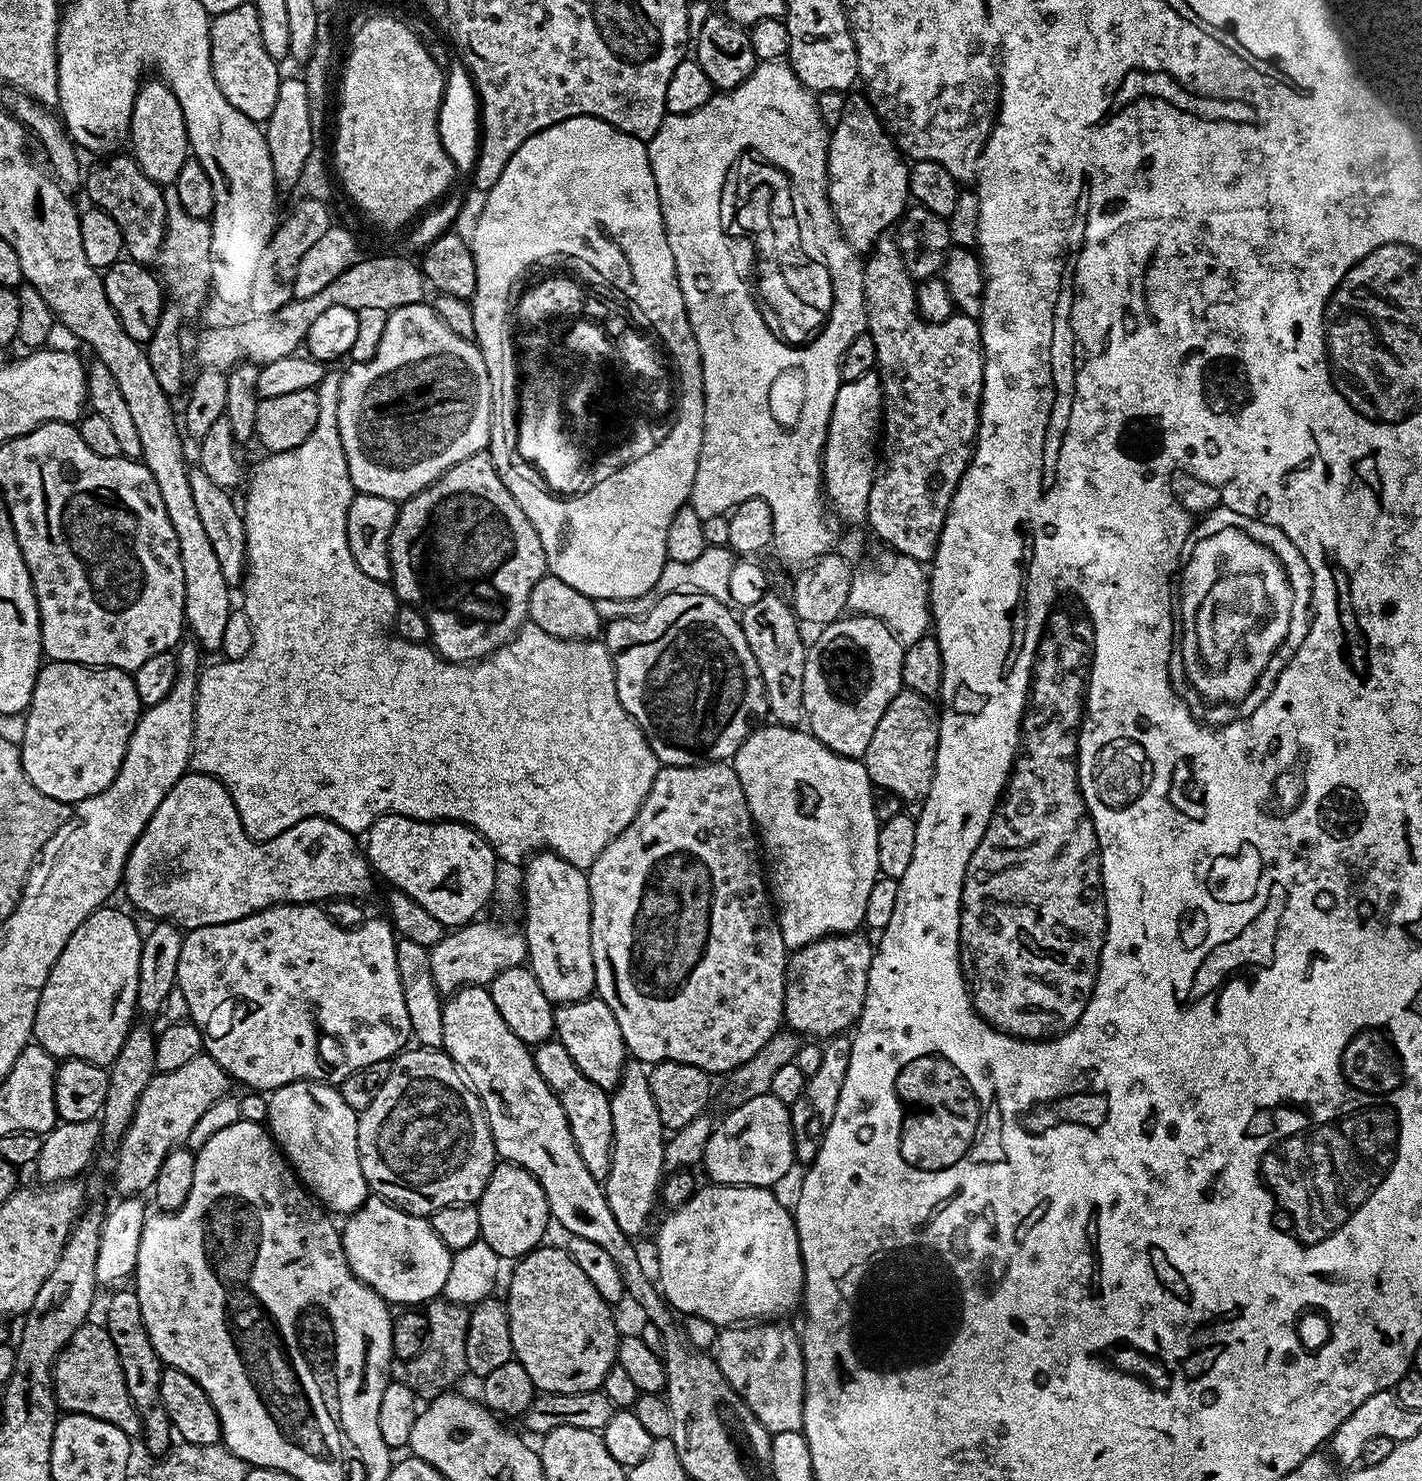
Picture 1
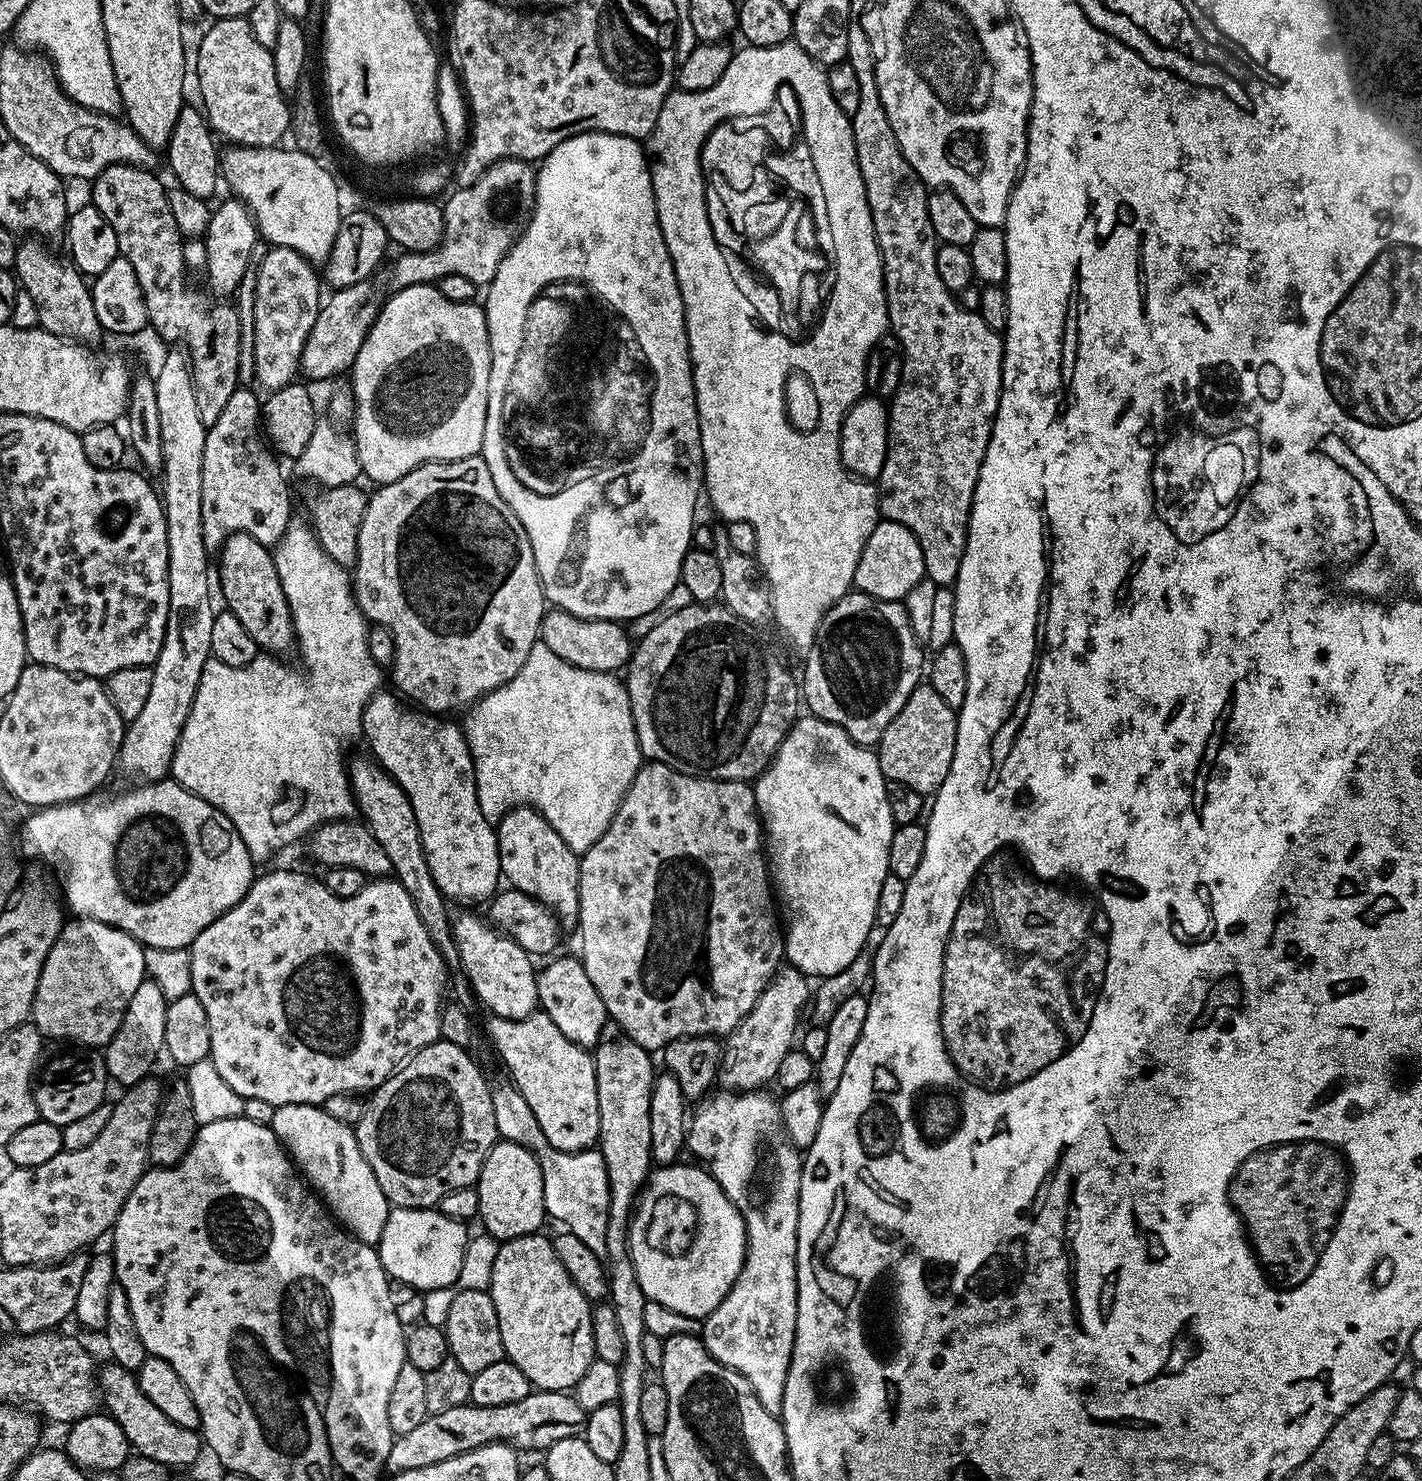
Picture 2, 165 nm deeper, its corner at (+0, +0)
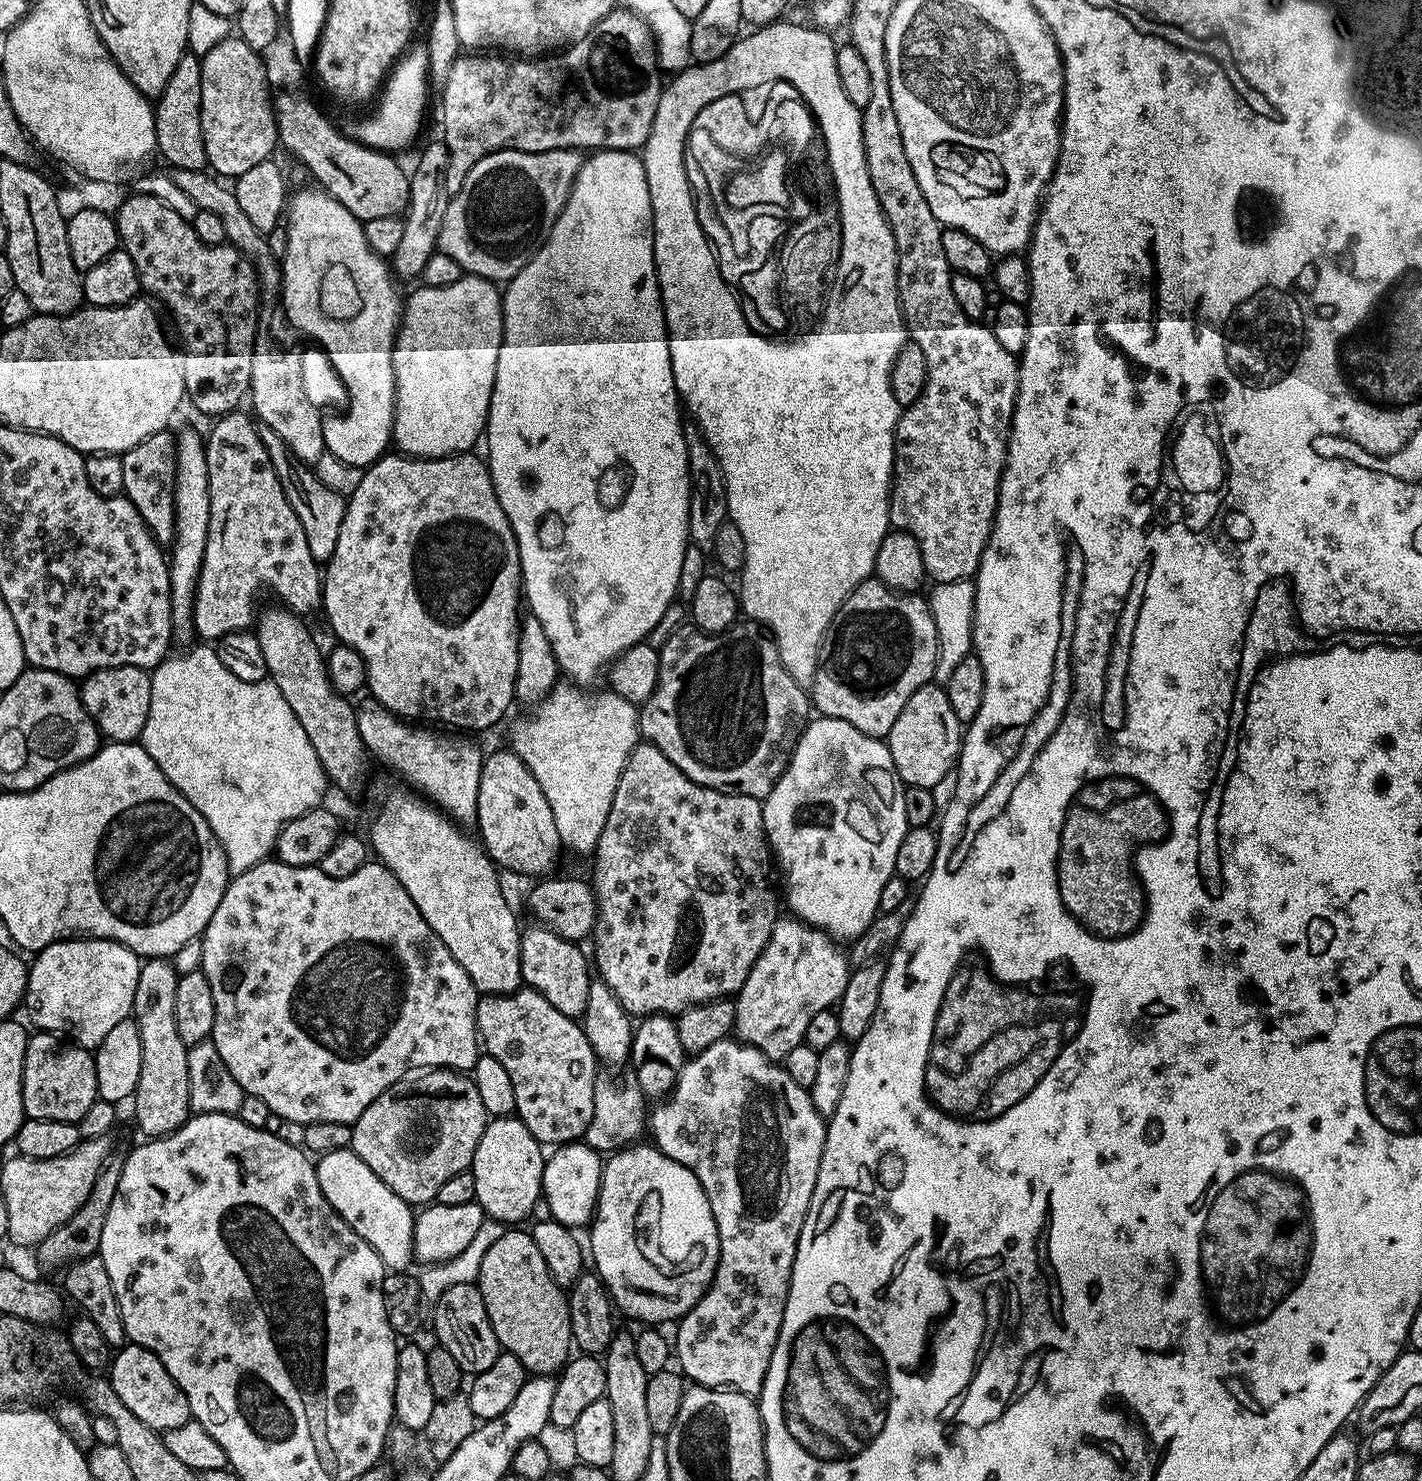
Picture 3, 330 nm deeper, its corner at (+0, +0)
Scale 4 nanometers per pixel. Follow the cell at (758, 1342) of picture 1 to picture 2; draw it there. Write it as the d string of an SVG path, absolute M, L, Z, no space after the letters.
M727 1090L717 1091L715 1094L709 1094L695 1105L696 1113L691 1113L690 1123L688 1125L688 1138L686 1141L687 1151L693 1152L697 1156L695 1159L699 1161L706 1171L715 1178L718 1186L722 1186L722 1190L726 1194L726 1198L730 1198L730 1202L742 1214L744 1219L744 1229L748 1235L748 1248L744 1252L744 1269L738 1274L738 1278L734 1282L734 1286L726 1294L726 1298L722 1298L722 1302L718 1302L718 1306L709 1314L703 1317L704 1332L702 1331L702 1339L706 1350L711 1354L713 1360L717 1360L722 1366L726 1366L730 1370L734 1370L738 1374L742 1374L742 1378L746 1378L746 1382L750 1382L750 1386L754 1390L757 1402L760 1403L761 1409L769 1412L771 1416L779 1417L782 1410L782 1402L786 1394L786 1374L790 1370L790 1358L792 1357L792 1347L794 1346L794 1338L796 1337L796 1319L798 1318L798 1290L796 1289L796 1255L798 1254L798 1210L800 1209L800 1169L802 1167L802 1152L792 1143L792 1139L788 1137L788 1132L784 1128L784 1119L780 1113L780 1105L777 1097L767 1096L767 1091L757 1090L755 1092L729 1092Z

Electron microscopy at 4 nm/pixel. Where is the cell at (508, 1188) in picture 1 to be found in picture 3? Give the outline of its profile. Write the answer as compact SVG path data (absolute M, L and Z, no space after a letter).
M515 1115L497 1116L489 1119L484 1128L482 1138L478 1142L478 1150L474 1150L471 1172L474 1174L475 1203L482 1206L485 1217L500 1220L506 1226L516 1226L536 1208L542 1200L543 1170L546 1159L545 1149L536 1141L534 1134L526 1130L524 1123Z

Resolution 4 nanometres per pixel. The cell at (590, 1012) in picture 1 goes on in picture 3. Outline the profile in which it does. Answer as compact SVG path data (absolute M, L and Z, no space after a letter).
M543 926L525 927L520 933L520 965L522 981L533 988L554 1010L562 1010L562 1014L573 1018L583 1017L586 1010L586 998L590 995L590 982L593 973L590 971L590 960L584 957L579 943L559 936Z

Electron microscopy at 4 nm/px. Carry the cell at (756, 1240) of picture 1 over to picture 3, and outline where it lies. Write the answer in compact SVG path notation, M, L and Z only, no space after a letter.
M637 1143L635 1146L621 1148L620 1151L611 1153L603 1161L603 1172L601 1174L600 1193L597 1196L595 1216L590 1223L592 1230L592 1248L590 1244L590 1260L594 1265L594 1271L599 1276L604 1287L608 1289L608 1295L611 1296L613 1305L621 1313L625 1312L628 1316L633 1316L636 1320L645 1320L643 1323L648 1326L663 1325L663 1320L679 1321L685 1314L700 1301L704 1296L704 1291L712 1284L712 1279L716 1273L716 1263L720 1257L720 1239L718 1238L718 1226L714 1222L714 1214L710 1210L710 1202L694 1174L686 1166L674 1162L666 1154L662 1154L660 1149L651 1143Z

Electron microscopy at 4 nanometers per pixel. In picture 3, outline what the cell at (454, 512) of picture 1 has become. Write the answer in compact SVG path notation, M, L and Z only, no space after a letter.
M385 454L363 473L356 489L346 500L342 530L338 534L336 549L332 559L327 561L323 573L322 612L328 615L328 624L345 648L353 648L364 659L368 671L366 688L371 699L384 708L389 708L397 716L409 722L432 722L441 720L452 730L480 732L483 728L492 728L514 704L516 694L516 671L520 653L521 617L516 611L522 608L522 573L520 570L520 548L512 532L510 522L496 497L496 488L492 485L492 473L487 463L476 454L441 456L438 460L423 458L401 458L399 455Z

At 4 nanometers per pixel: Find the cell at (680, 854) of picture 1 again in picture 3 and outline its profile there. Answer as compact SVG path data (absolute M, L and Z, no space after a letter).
M641 742L630 754L618 778L614 802L610 806L606 826L602 826L602 838L598 838L594 859L596 869L590 875L592 889L596 892L596 927L590 937L590 944L596 947L594 968L599 979L604 980L610 990L614 990L618 1002L627 1012L636 1018L679 1014L693 1004L709 1004L711 1000L732 998L742 990L778 919L776 892L772 889L771 878L768 877L770 849L768 836L764 832L764 805L761 801L737 792L720 792L716 788L702 786L686 778L686 774L682 774L682 770L678 770L678 766L674 766L674 762L670 762L670 758L662 754L662 750L658 750L653 744Z

